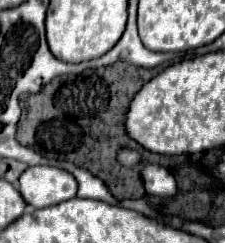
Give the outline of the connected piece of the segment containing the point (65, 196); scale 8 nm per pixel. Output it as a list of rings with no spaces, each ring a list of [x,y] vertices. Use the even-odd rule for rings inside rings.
[[[28,167],[18,179],[18,191],[34,207],[50,207],[76,197],[76,179],[58,167]]]

